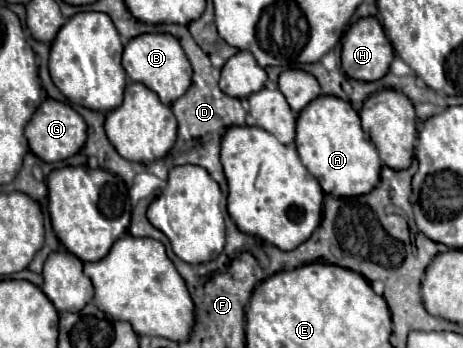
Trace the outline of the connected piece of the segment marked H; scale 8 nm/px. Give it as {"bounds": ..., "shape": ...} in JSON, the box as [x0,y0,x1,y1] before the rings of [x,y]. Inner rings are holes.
{"bounds":[342,17,392,81],"shape":[[[364,17],[350,25],[342,39],[342,69],[348,77],[376,81],[386,75],[392,59],[392,43],[376,17]]]}

